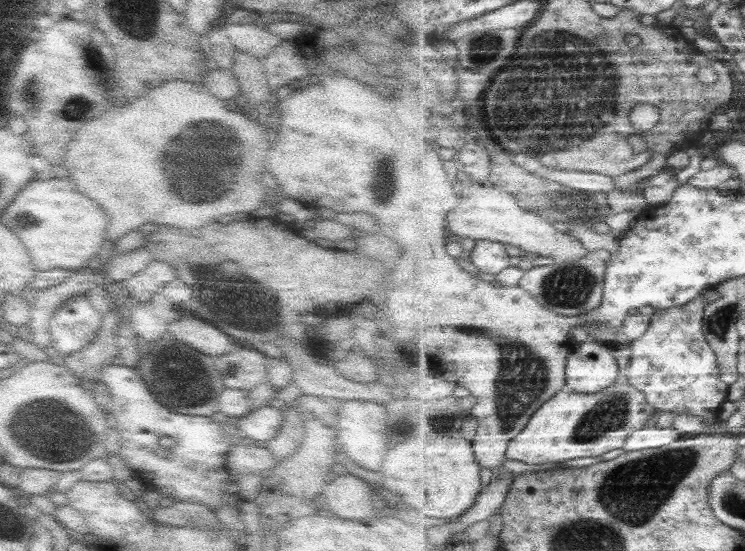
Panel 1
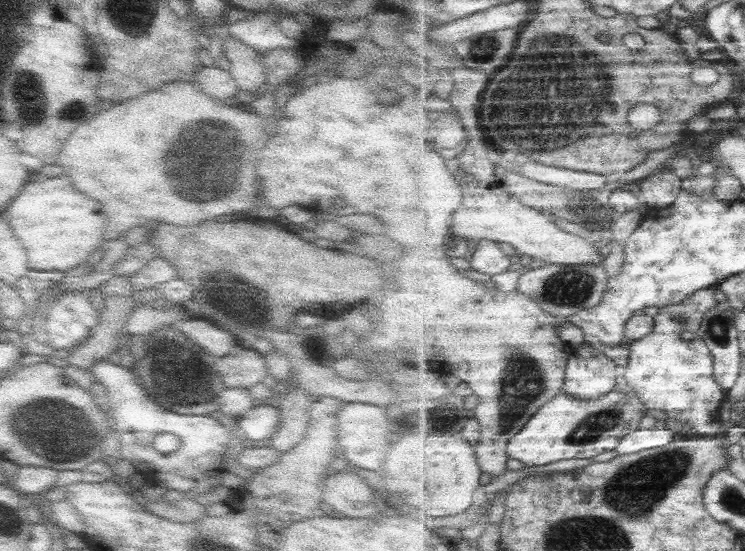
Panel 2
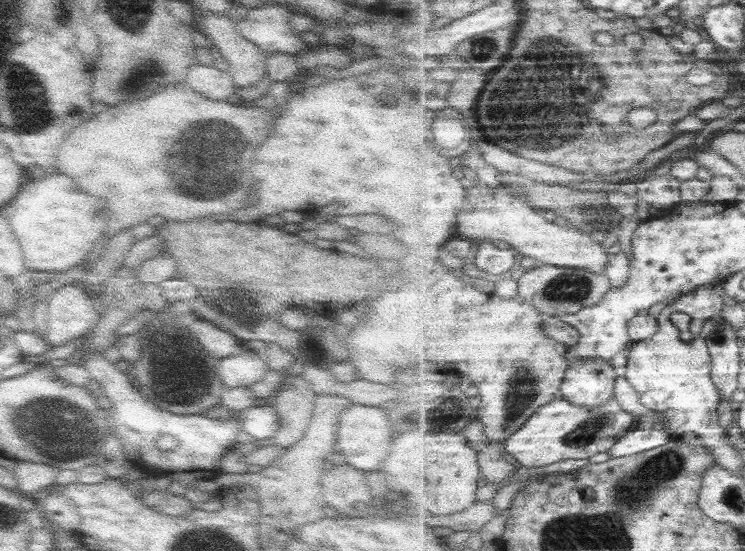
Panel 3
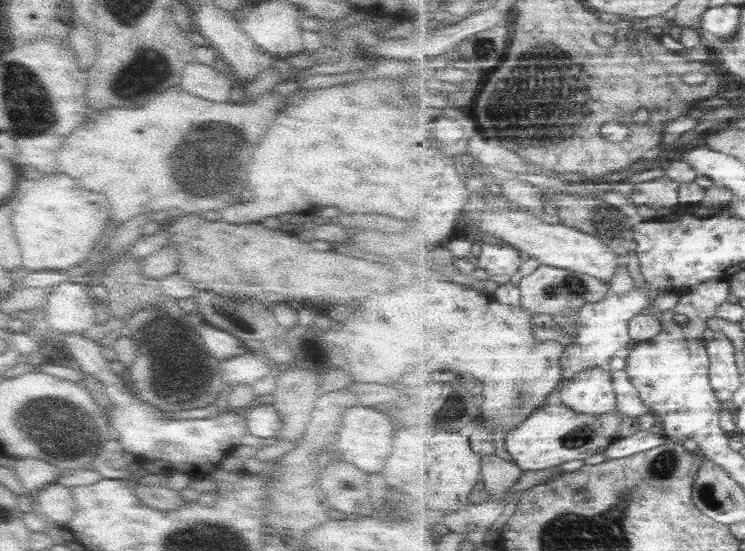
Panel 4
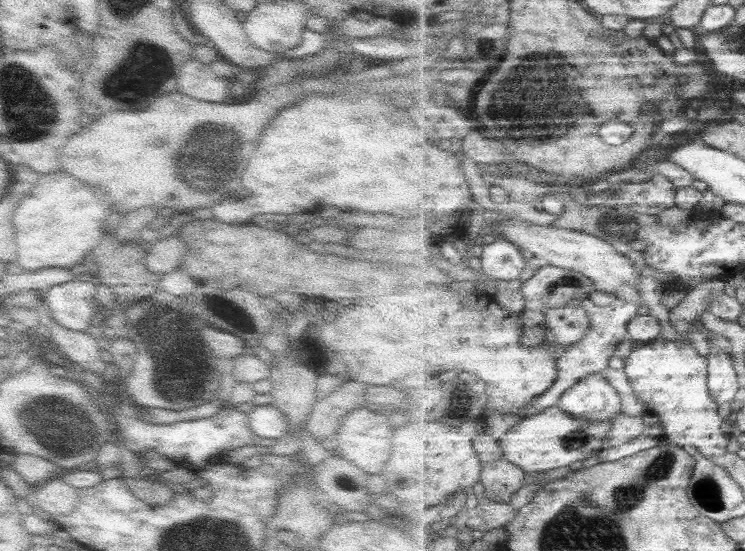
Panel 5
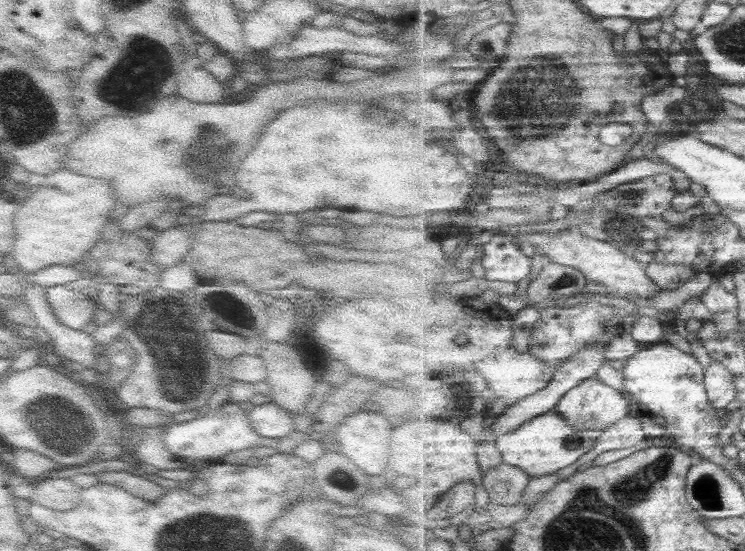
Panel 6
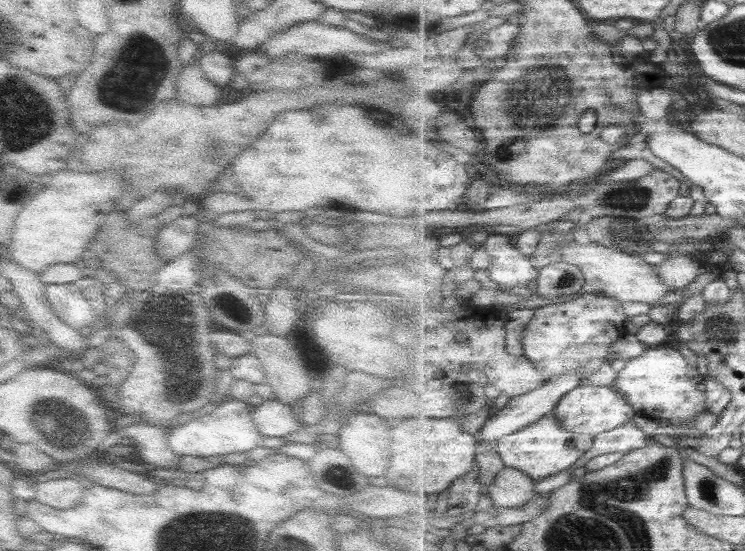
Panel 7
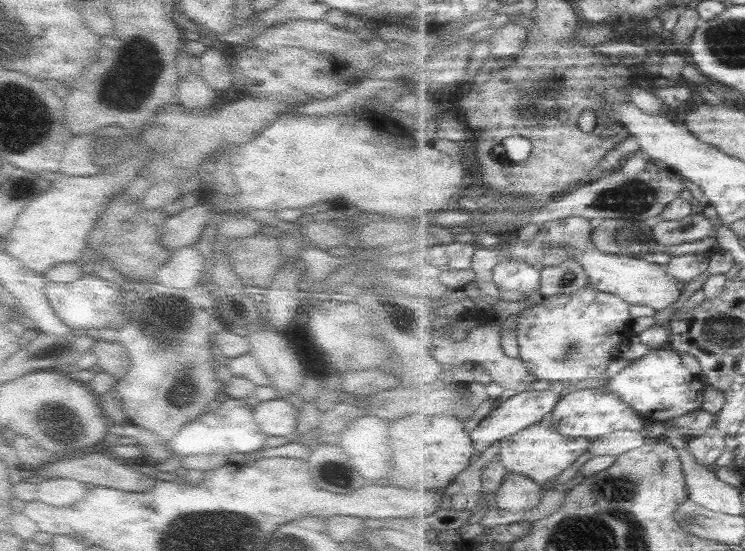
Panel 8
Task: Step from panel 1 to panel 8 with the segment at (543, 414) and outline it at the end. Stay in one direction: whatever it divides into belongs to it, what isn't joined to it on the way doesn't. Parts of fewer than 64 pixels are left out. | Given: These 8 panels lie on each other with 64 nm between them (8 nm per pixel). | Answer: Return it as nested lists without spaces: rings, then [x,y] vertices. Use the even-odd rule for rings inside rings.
[[[549,418],[531,425],[522,432],[501,440],[498,458],[506,469],[517,474],[531,477],[540,485],[551,482],[567,470],[581,454],[592,448],[593,440],[587,438],[571,438],[559,434]]]

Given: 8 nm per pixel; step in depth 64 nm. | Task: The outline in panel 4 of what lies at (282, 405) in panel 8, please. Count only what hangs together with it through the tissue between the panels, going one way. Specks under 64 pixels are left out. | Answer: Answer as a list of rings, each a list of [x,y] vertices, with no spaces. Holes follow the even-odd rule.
[[[272,404],[258,405],[248,412],[249,414],[244,414],[247,433],[257,440],[269,440],[281,430],[281,417]]]

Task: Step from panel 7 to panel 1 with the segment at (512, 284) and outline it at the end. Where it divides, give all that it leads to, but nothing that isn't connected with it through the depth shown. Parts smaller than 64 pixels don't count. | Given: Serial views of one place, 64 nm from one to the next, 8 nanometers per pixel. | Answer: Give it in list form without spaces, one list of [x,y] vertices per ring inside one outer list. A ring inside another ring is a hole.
[[[480,240],[476,242],[468,262],[473,263],[483,274],[499,274],[509,267],[511,255],[506,244]]]

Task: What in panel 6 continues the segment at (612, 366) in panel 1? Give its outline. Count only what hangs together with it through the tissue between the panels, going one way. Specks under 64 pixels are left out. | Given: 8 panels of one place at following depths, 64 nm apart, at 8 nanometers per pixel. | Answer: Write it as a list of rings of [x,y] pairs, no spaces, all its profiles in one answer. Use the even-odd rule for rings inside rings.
[[[588,378],[562,396],[561,402],[554,410],[564,416],[574,427],[580,428],[579,430],[605,431],[606,428],[612,427],[630,414],[630,400],[625,396],[627,395],[612,386],[607,386],[597,379]]]

